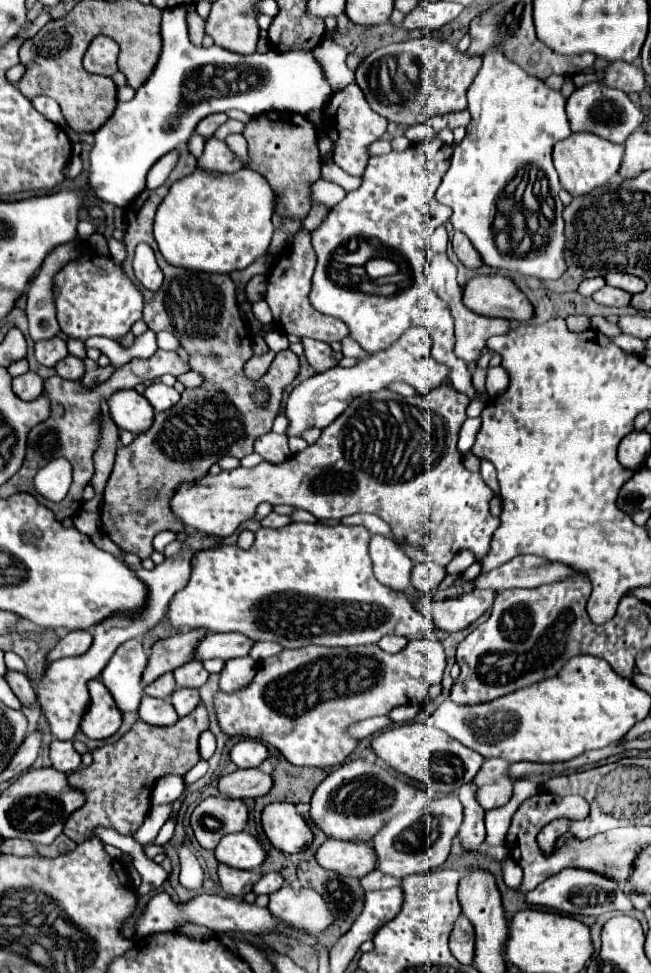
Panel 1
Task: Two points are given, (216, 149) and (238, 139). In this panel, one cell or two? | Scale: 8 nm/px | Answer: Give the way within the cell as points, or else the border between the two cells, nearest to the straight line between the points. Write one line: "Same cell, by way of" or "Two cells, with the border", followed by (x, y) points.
Two cells, with the border (225, 141), (225, 143), (228, 144), (228, 146), (232, 149), (232, 152), (235, 152), (241, 158), (241, 161), (243, 162), (243, 167)

